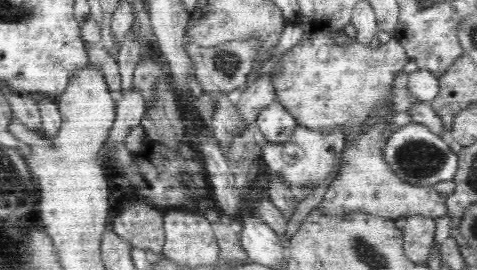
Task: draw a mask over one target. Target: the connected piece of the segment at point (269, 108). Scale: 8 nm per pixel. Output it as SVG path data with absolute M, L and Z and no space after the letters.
M276 99L260 111L256 119L256 125L269 142L285 143L291 139L292 129L297 125L297 122L295 117Z

